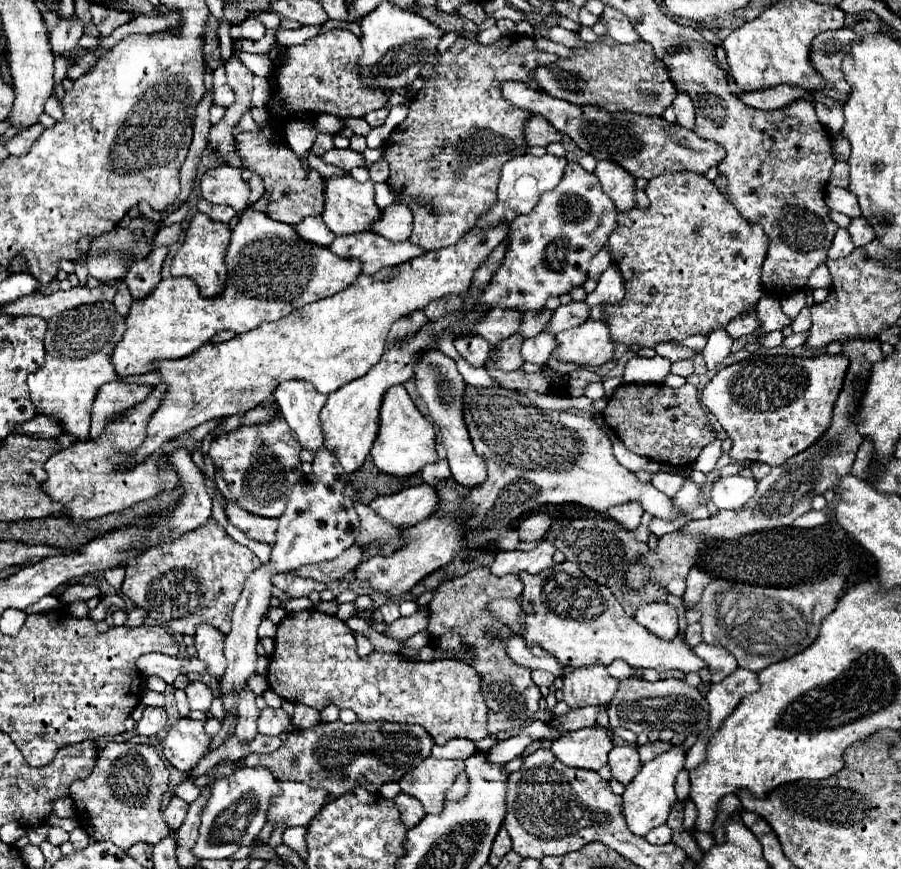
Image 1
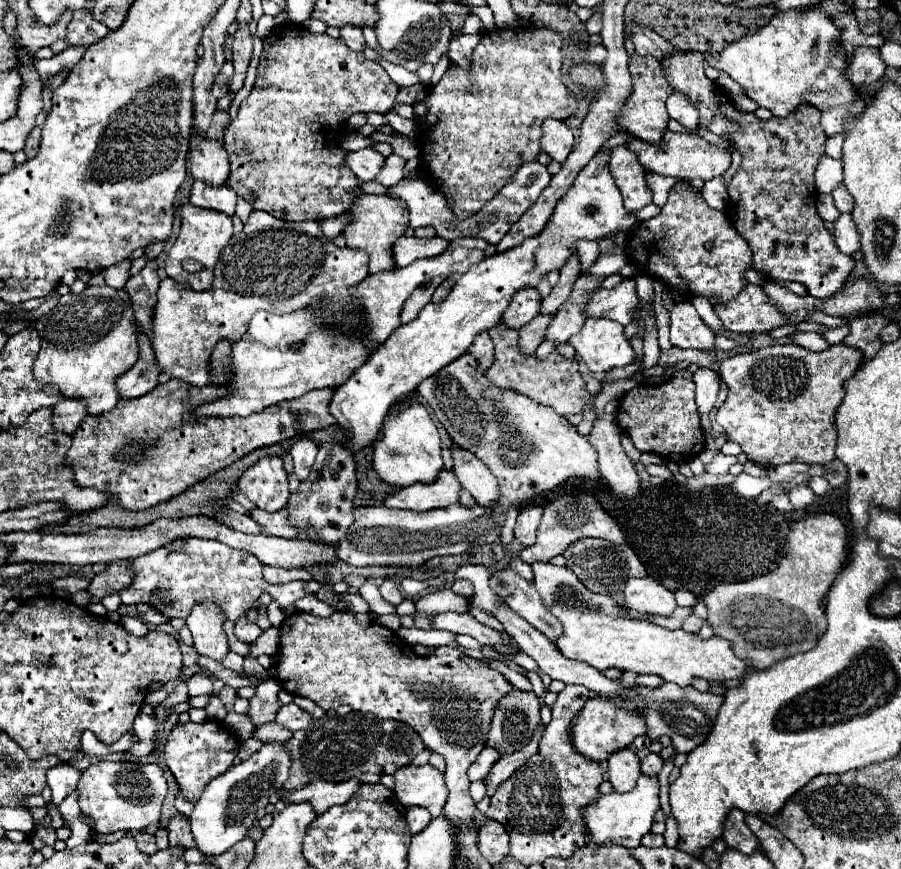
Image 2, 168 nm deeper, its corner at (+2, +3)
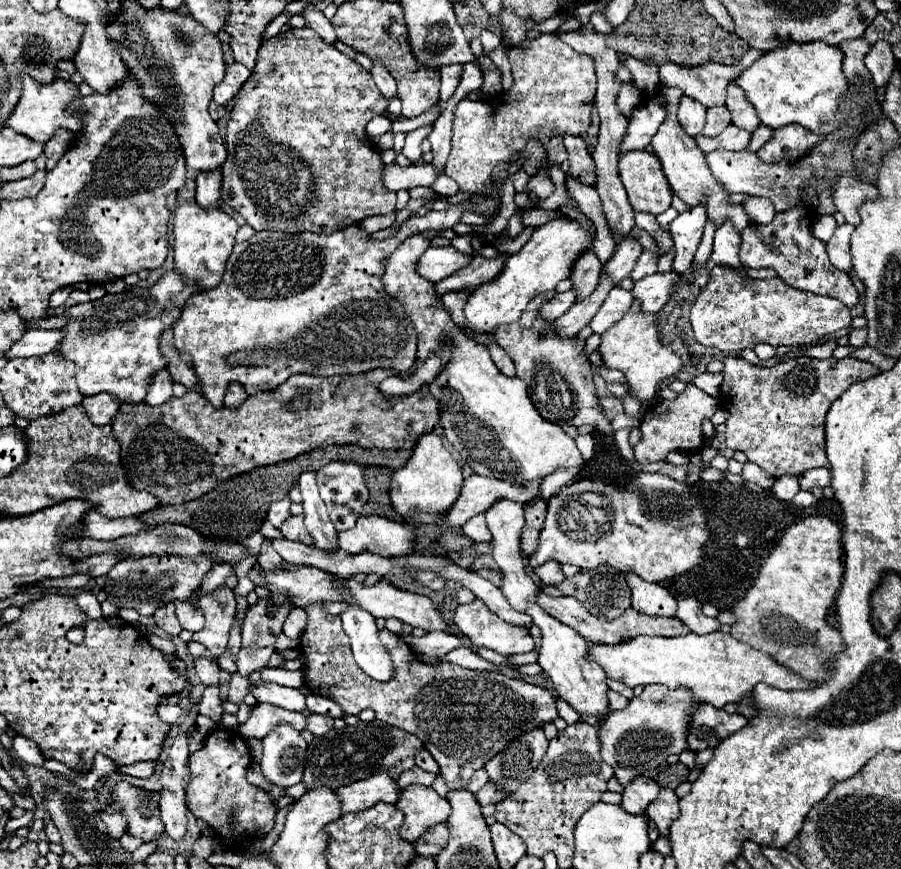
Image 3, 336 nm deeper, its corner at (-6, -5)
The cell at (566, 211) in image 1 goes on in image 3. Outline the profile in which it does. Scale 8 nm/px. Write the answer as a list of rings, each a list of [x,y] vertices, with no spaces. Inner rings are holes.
[[[656,97],[644,99],[630,119],[628,133],[624,135],[624,139],[620,143],[620,153],[644,149],[656,135],[664,117],[666,117],[666,109],[664,109],[664,105],[660,105],[656,101]]]

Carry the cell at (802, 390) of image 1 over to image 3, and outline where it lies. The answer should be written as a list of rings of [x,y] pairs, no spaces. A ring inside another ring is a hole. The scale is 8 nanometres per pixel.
[[[724,357],[724,381],[720,391],[720,403],[730,413],[726,421],[726,447],[734,451],[746,453],[748,461],[760,465],[772,477],[782,475],[802,475],[814,467],[830,467],[826,459],[826,445],[824,445],[824,421],[830,405],[856,381],[864,381],[880,373],[880,369],[868,361],[860,361],[856,357],[844,359],[812,359],[812,357],[798,357],[774,367],[758,367],[748,363],[742,357]]]

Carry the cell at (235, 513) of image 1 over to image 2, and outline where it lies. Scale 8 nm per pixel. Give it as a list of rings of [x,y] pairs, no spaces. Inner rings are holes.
[[[254,509],[250,515],[256,517],[256,521],[260,523],[260,527],[268,535],[286,537],[286,539],[294,539],[298,535],[298,529],[294,525],[290,525],[290,521],[288,521],[288,509],[280,509],[276,513],[268,513],[268,511],[262,511],[262,509]]]

